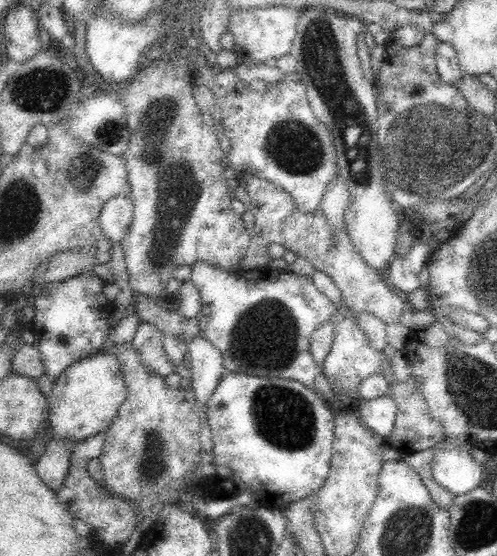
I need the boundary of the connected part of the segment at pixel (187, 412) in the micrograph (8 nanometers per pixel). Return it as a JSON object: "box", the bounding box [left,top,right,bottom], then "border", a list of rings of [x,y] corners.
{"box":[99,342,202,512],"border":[[[131,342],[120,344],[120,346],[108,346],[120,363],[120,368],[126,375],[127,397],[118,409],[116,418],[111,426],[105,431],[106,441],[103,452],[99,457],[102,463],[104,478],[101,482],[106,491],[113,496],[120,496],[130,502],[137,503],[144,497],[153,498],[155,512],[162,512],[166,504],[174,504],[172,501],[160,505],[160,499],[169,489],[176,493],[182,485],[186,476],[201,466],[202,448],[199,446],[199,432],[201,425],[196,413],[198,406],[195,400],[195,392],[187,388],[172,389],[164,383],[164,378],[156,376],[142,364],[139,354]]]}

